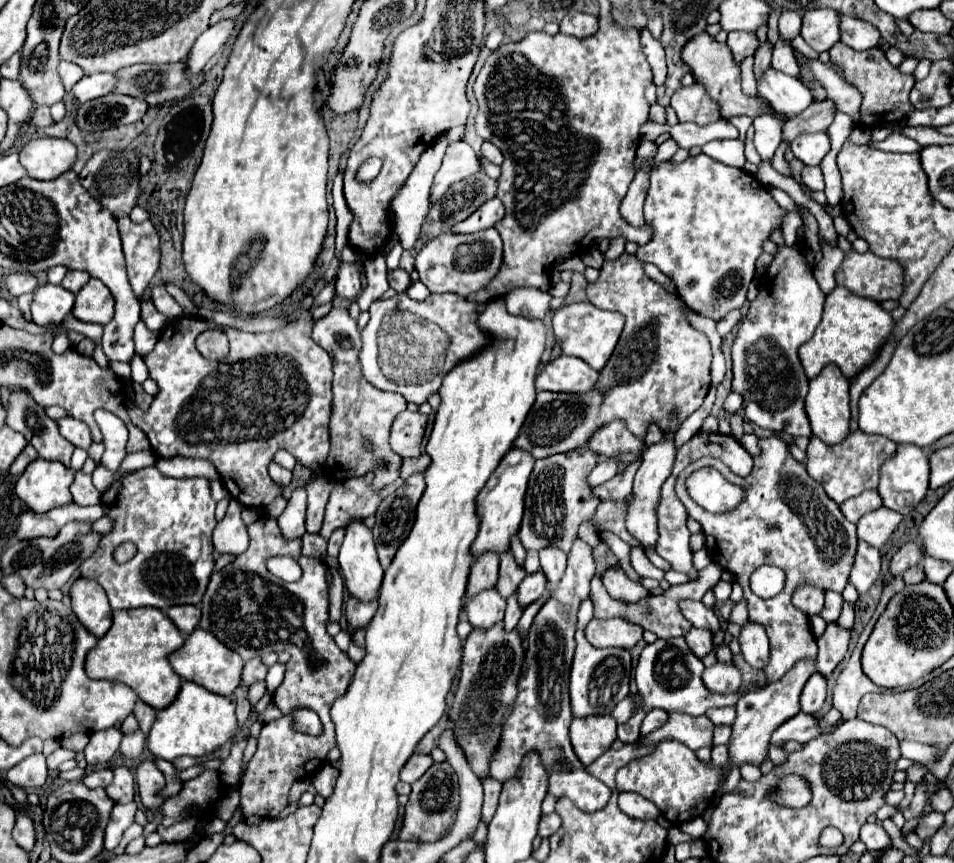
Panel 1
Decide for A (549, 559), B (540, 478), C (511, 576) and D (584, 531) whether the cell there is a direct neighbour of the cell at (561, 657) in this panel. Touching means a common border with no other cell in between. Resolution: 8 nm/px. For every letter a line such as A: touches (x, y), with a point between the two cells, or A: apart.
A: touches (561, 577)
B: touches (571, 546)
C: apart
D: touches (586, 543)

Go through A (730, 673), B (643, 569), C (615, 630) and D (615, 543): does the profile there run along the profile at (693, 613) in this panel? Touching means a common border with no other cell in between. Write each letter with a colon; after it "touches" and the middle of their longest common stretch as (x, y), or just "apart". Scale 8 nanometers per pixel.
A: apart
B: apart
C: apart
D: apart

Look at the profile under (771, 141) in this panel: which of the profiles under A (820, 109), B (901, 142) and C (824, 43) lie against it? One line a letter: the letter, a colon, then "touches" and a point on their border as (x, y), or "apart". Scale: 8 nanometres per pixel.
A: touches (782, 130)
B: apart
C: apart

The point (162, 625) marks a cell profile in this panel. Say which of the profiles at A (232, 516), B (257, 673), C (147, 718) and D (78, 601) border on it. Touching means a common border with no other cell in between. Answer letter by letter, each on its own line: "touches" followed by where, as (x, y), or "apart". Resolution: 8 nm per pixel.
A: apart
B: apart
C: touches (147, 703)
D: touches (109, 627)

